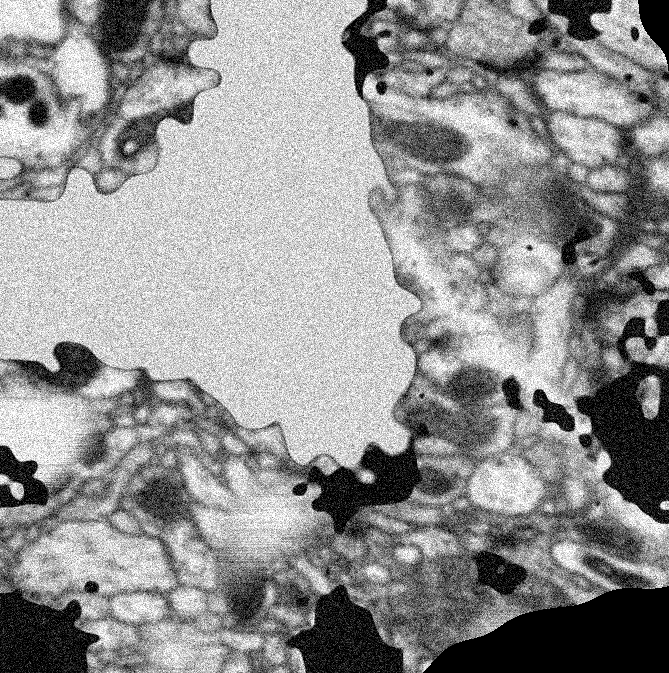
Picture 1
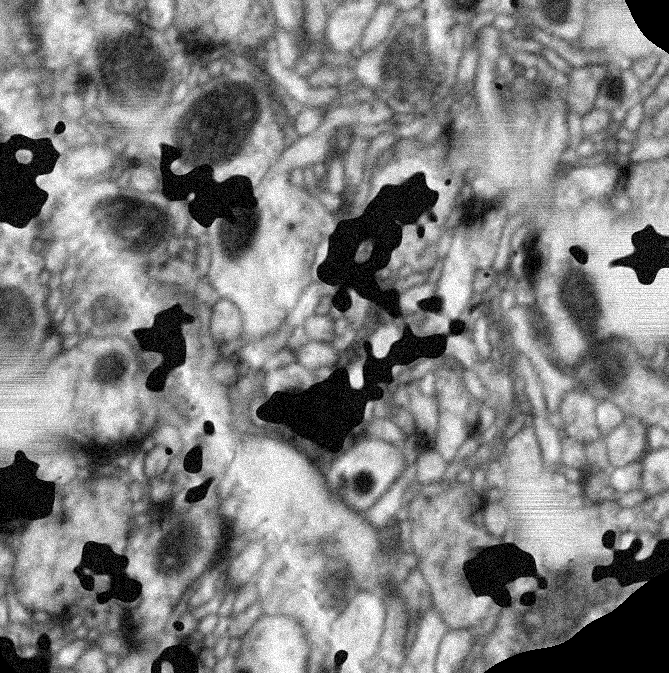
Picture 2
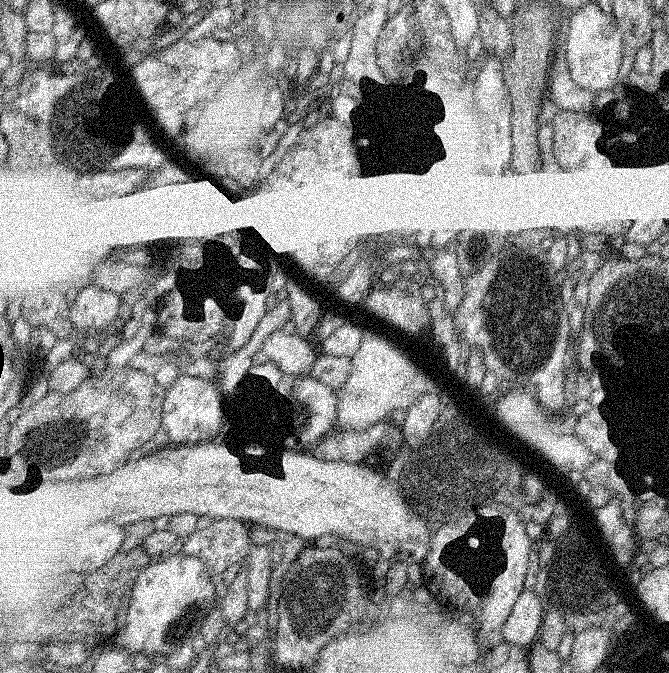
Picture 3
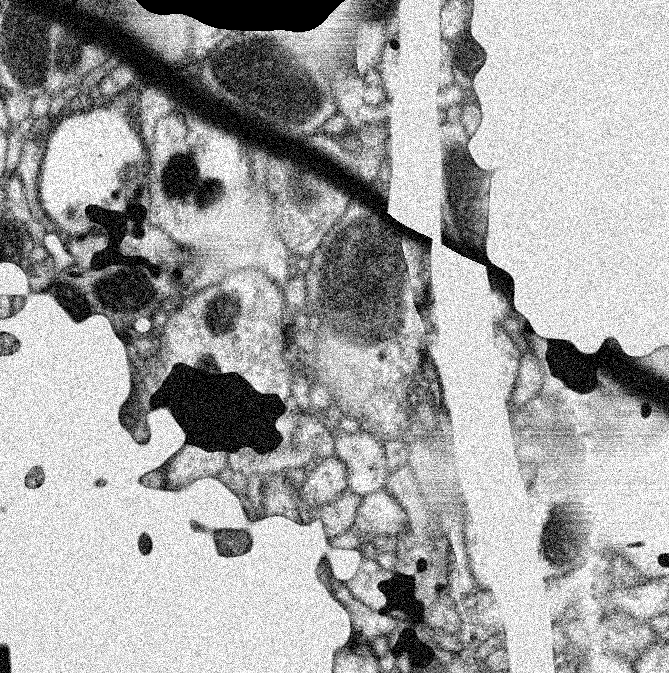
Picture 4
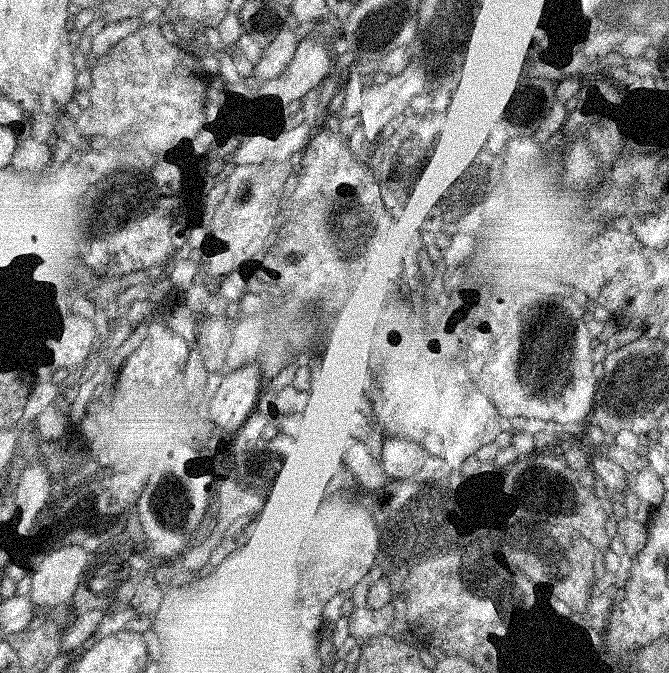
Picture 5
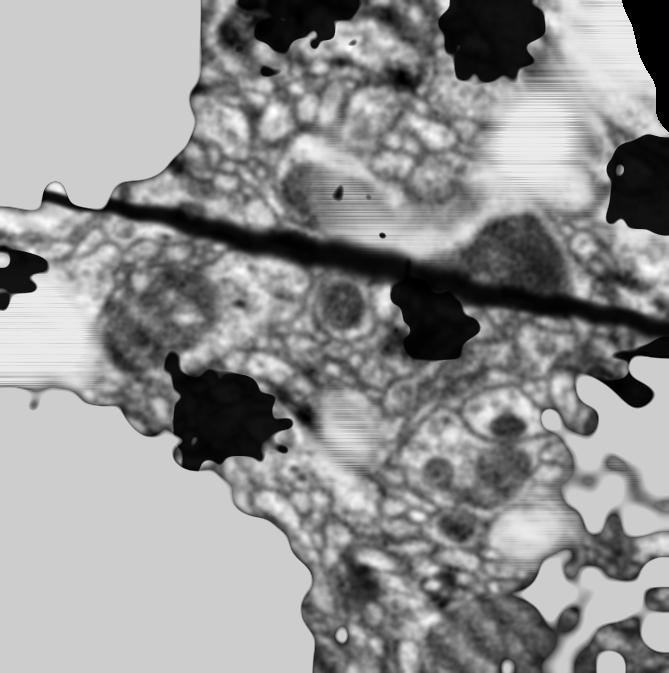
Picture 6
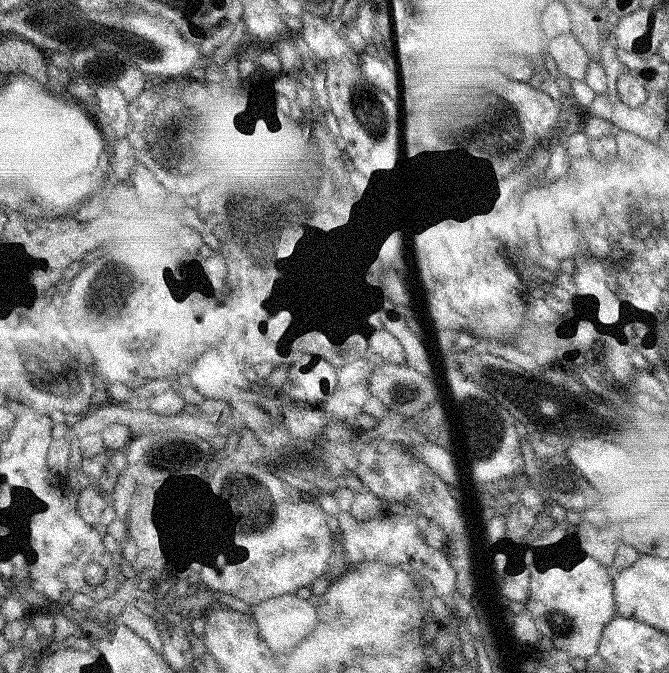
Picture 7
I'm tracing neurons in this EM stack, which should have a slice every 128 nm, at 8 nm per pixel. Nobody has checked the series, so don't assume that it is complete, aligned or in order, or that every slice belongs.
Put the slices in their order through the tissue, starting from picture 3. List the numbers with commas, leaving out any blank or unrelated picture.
3, 2, 5, 7, 4, 1, 6

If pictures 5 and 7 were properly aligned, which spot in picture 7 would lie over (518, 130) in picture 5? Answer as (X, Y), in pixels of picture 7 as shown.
(109, 95)

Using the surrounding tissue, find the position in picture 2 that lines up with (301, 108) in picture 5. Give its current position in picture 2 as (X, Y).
(520, 119)

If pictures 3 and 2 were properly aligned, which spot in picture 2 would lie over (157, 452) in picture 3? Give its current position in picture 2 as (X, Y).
(387, 525)

